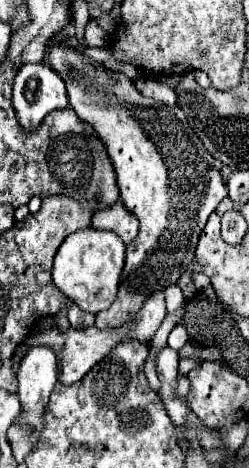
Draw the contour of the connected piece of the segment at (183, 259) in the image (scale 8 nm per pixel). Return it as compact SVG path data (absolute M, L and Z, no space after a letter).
M48 40L48 60L44 58L44 64L58 72L58 76L64 80L70 108L82 120L92 124L100 140L106 144L116 170L120 200L124 202L126 210L130 210L140 222L136 240L130 242L126 248L126 266L118 288L118 300L108 310L96 314L98 328L118 328L134 320L134 314L138 314L144 298L148 298L154 290L162 290L174 284L180 274L192 266L194 248L208 216L228 196L226 184L222 182L218 162L208 154L208 150L204 150L204 144L196 138L186 115L178 106L166 106L142 96L136 90L134 82L130 82L130 78L126 78L122 72L114 72L106 64L94 64L76 48L62 46L62 40Z

